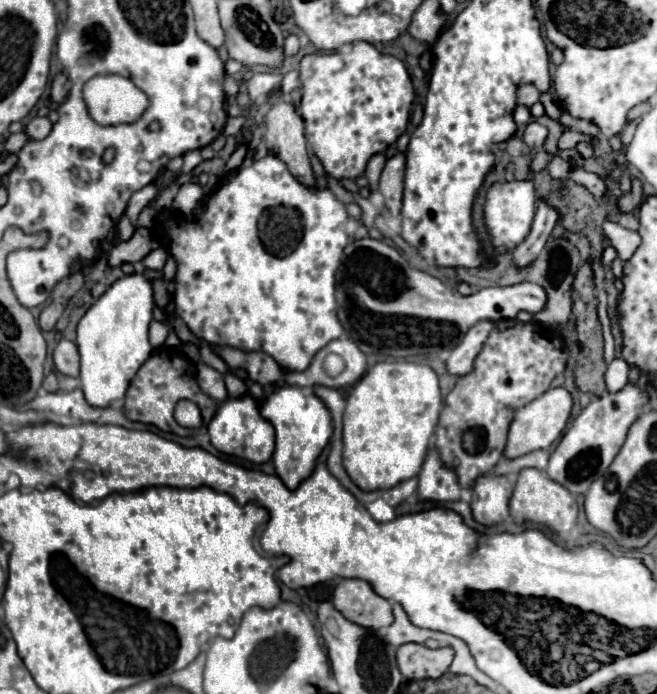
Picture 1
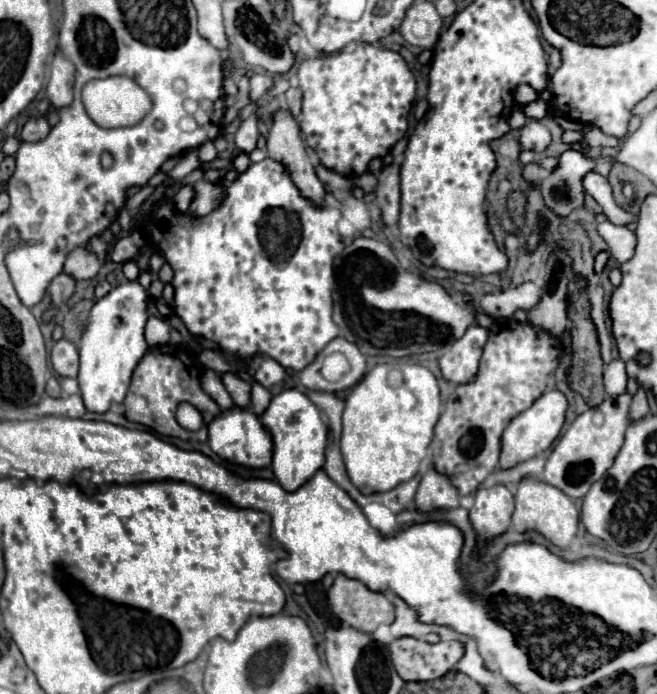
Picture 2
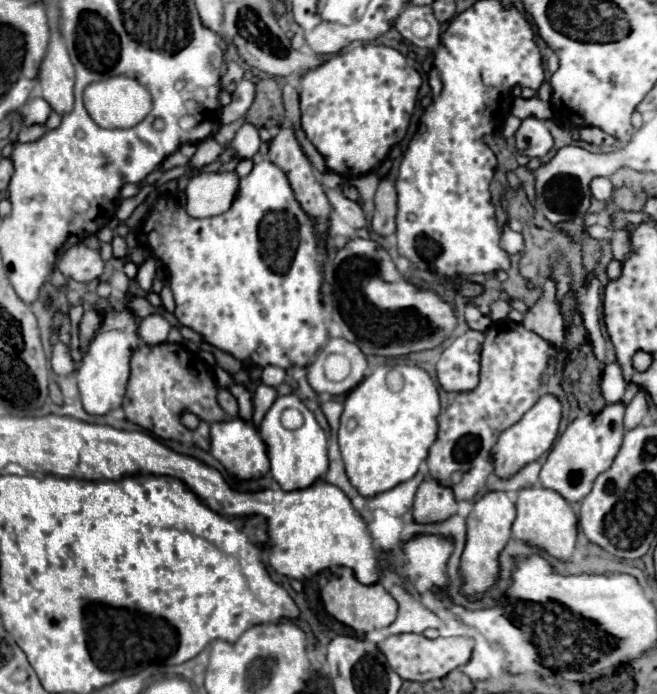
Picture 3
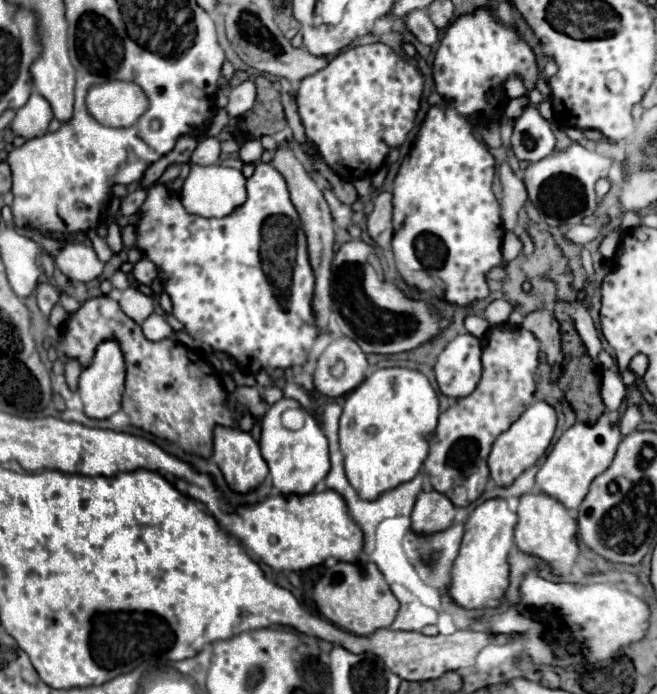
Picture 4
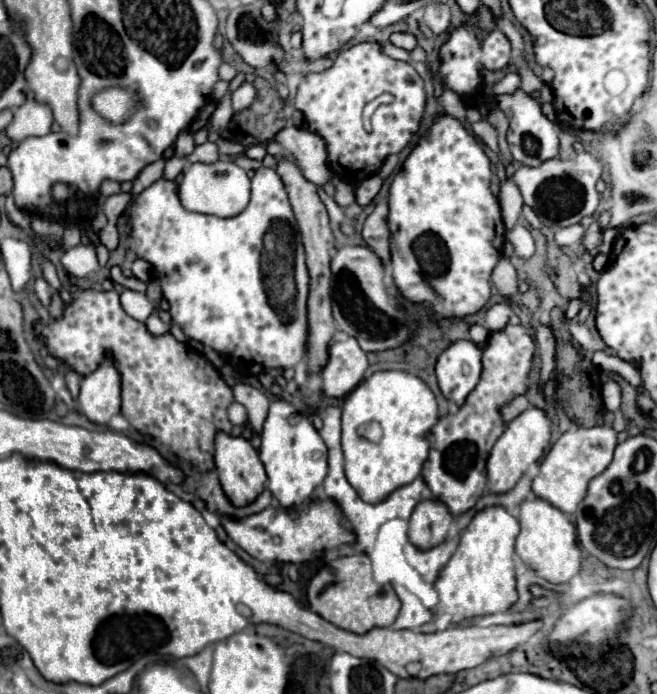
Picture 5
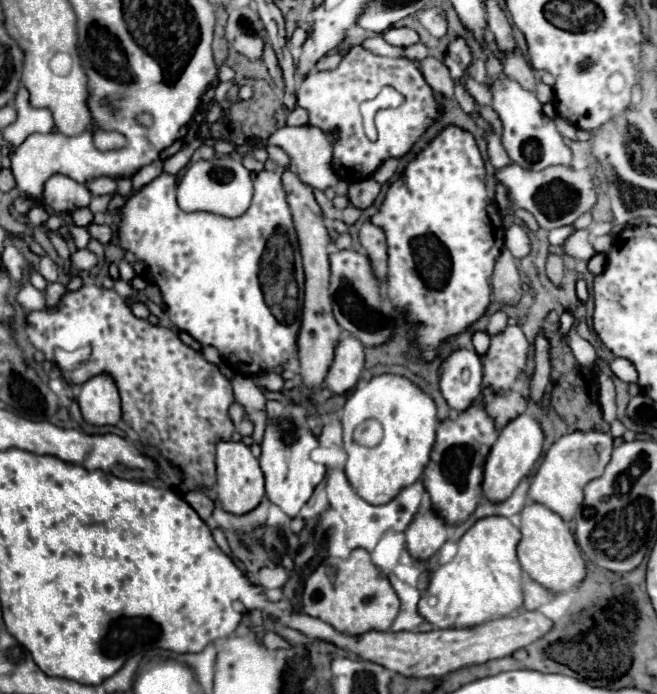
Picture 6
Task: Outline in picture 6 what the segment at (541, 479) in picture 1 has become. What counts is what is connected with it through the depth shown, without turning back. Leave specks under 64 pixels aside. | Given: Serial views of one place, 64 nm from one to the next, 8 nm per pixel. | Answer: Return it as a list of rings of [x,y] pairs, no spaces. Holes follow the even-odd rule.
[[[528,502],[522,508],[520,516],[522,516],[522,524],[520,524],[522,538],[518,544],[518,560],[522,568],[528,572],[528,576],[558,594],[582,582],[586,574],[584,558],[568,522],[556,512],[552,512],[550,508],[546,508],[544,504],[536,504],[536,502]]]

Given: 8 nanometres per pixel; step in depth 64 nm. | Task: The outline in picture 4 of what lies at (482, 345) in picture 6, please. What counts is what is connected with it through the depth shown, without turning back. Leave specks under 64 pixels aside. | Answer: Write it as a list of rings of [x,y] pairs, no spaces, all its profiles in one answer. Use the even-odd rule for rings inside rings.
[[[476,315],[467,316],[465,318],[464,324],[466,330],[470,332],[470,334],[478,336],[478,338],[484,338],[484,334],[486,334],[486,330],[489,328],[488,322]]]

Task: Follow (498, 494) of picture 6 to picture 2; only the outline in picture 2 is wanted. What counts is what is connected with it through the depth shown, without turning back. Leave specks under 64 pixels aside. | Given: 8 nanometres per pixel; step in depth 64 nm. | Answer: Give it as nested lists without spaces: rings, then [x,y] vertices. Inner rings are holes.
[[[550,390],[544,392],[528,410],[520,412],[504,430],[502,436],[502,452],[500,452],[500,466],[510,468],[522,460],[528,460],[532,456],[542,454],[552,446],[552,442],[558,438],[564,420],[566,420],[566,410],[568,410],[568,400],[560,390]]]

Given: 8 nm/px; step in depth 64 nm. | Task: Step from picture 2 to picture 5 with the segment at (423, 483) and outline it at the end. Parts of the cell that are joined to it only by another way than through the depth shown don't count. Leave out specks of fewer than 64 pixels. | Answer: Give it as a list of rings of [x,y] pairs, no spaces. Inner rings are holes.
[[[438,498],[422,500],[420,504],[416,504],[410,516],[408,536],[412,544],[416,544],[418,548],[424,548],[424,550],[432,548],[448,536],[448,528],[452,520],[454,520],[452,512]]]

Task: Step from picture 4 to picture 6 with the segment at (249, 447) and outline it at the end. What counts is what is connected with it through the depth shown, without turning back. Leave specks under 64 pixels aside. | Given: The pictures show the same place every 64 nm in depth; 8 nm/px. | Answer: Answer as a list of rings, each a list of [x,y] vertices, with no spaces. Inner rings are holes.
[[[220,440],[216,446],[216,494],[224,510],[234,514],[250,512],[264,498],[264,474],[258,458],[244,442]]]

